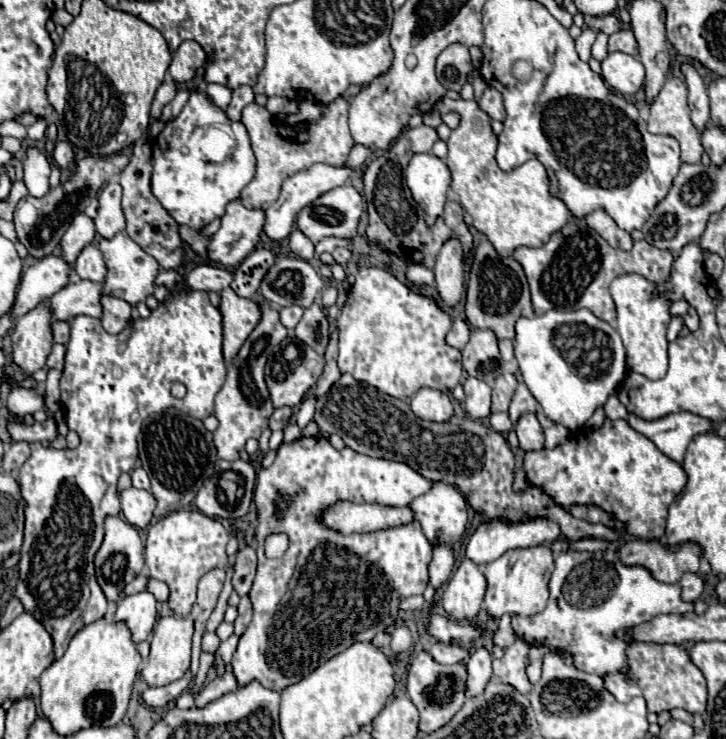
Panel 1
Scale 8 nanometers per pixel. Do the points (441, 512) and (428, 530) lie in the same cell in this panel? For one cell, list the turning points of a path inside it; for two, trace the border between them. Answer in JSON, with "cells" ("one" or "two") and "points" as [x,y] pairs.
{"cells":"one","points":[[438,524]]}

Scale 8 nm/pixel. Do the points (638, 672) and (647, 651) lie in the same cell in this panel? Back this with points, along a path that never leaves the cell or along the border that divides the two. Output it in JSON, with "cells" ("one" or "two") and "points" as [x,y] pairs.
{"cells":"one","points":[[650,664]]}

